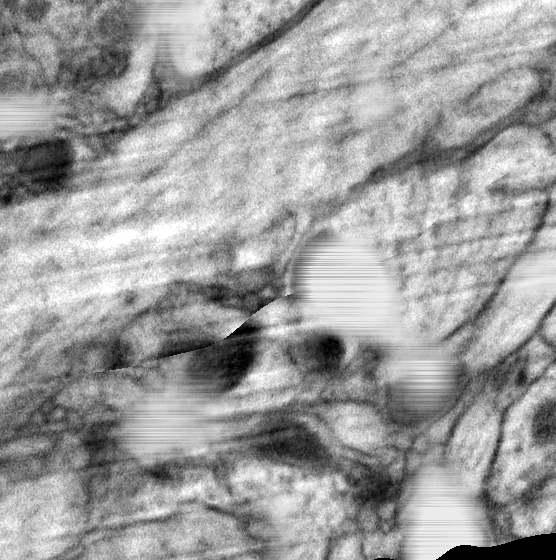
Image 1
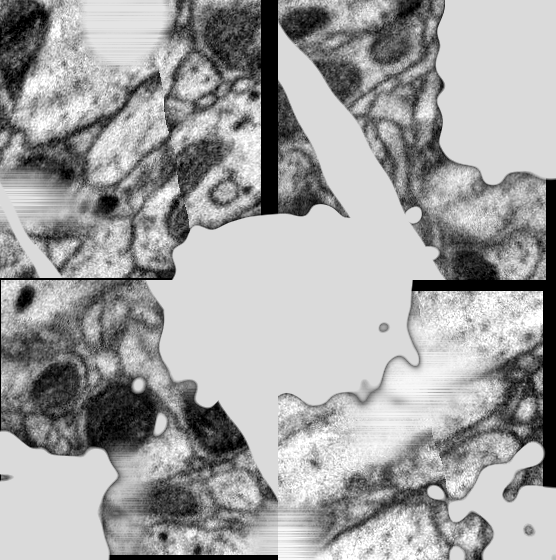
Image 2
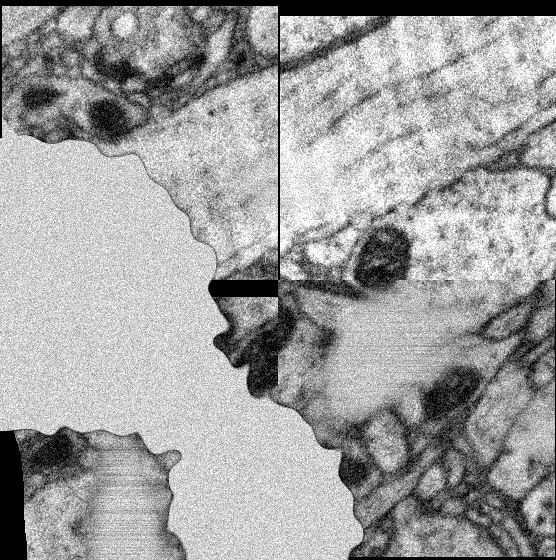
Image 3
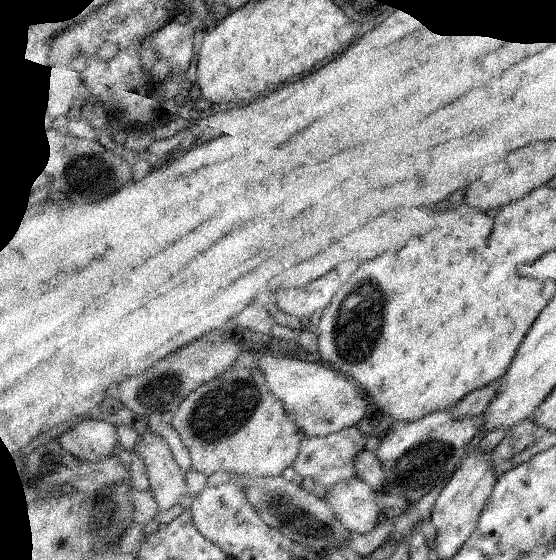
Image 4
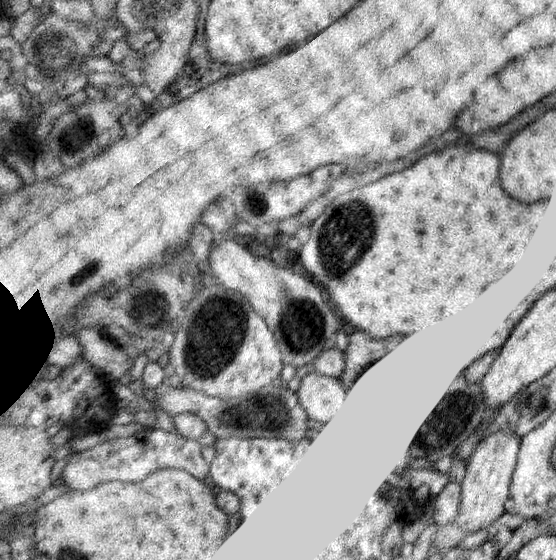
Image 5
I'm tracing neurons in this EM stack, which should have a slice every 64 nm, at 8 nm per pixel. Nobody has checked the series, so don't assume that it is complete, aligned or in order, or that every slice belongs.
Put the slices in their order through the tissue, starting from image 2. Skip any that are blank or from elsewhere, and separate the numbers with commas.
2, 5, 1, 4, 3

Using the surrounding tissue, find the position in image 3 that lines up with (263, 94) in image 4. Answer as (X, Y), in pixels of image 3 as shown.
(318, 53)

